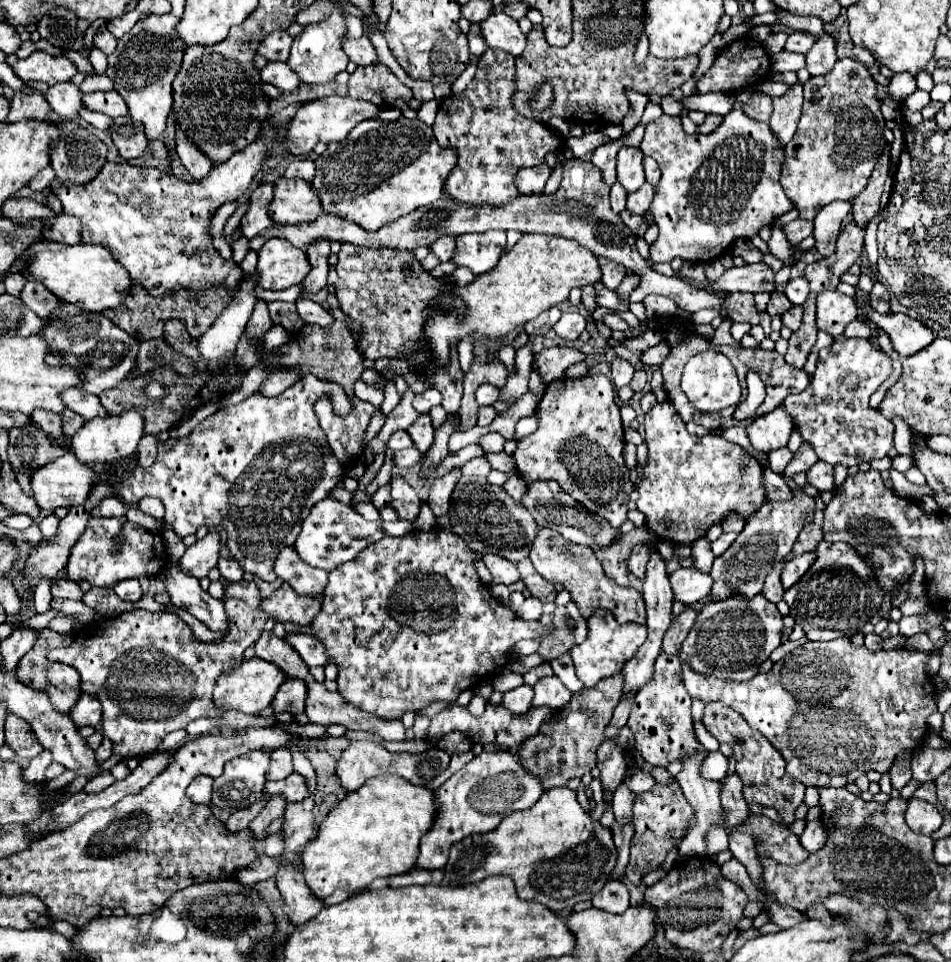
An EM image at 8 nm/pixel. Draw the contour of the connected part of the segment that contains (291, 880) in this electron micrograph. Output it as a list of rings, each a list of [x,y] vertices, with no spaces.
[[[292,865],[278,869],[276,883],[278,883],[278,889],[280,889],[286,905],[292,911],[290,921],[294,925],[302,925],[302,921],[316,917],[316,913],[320,913],[320,909],[326,905],[324,899],[310,893],[302,873],[298,869],[294,869]]]

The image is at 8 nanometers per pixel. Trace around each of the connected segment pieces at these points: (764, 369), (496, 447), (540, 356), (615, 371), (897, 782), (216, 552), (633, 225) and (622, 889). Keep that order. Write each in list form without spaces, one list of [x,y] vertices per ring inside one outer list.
[[[738,347],[738,349],[730,355],[730,361],[735,367],[742,389],[740,403],[743,402],[744,399],[746,399],[746,395],[748,395],[748,389],[746,389],[746,371],[748,371],[748,369],[756,371],[756,373],[760,375],[760,379],[764,381],[764,385],[766,385],[766,399],[764,399],[764,403],[758,407],[756,417],[760,417],[760,415],[764,415],[764,413],[770,413],[772,409],[780,407],[780,403],[782,403],[790,393],[802,392],[811,381],[810,377],[803,369],[794,369],[794,367],[788,365],[788,363],[784,361],[784,357],[780,357],[776,351],[764,351],[764,349],[760,349],[760,347]]]
[[[488,433],[484,437],[480,437],[478,445],[484,449],[484,451],[502,451],[504,447],[504,437],[500,433]]]
[[[550,347],[534,355],[534,365],[538,367],[540,377],[548,383],[562,379],[570,365],[576,365],[582,361],[586,361],[586,355],[570,347]]]
[[[614,359],[612,361],[612,381],[614,381],[616,387],[628,385],[632,375],[634,375],[634,367],[628,361],[624,361],[624,359]]]
[[[904,753],[902,757],[896,759],[896,763],[890,769],[890,779],[892,779],[892,787],[894,789],[902,789],[912,779],[912,773],[910,773],[910,753]]]
[[[210,531],[206,537],[198,539],[192,547],[188,547],[184,557],[180,559],[180,565],[184,573],[202,579],[208,575],[210,569],[218,565],[218,559],[220,559],[220,535],[216,531]]]
[[[624,209],[624,211],[620,213],[620,217],[622,217],[624,225],[626,225],[628,229],[632,229],[634,233],[636,233],[636,229],[642,225],[642,221],[644,221],[644,217],[642,217],[642,215],[634,215],[634,213],[628,213],[628,209]]]
[[[610,879],[608,885],[596,897],[592,897],[592,905],[610,913],[624,913],[630,907],[630,895],[626,885],[620,879]]]

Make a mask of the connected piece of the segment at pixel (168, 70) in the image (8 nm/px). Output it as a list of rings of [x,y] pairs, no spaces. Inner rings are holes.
[[[172,13],[140,19],[122,39],[118,39],[116,51],[108,57],[106,75],[114,81],[114,89],[126,101],[130,117],[144,123],[150,141],[158,139],[166,127],[172,111],[172,81],[180,71],[182,55],[186,51],[184,41],[176,41],[176,21],[180,21],[180,17]]]

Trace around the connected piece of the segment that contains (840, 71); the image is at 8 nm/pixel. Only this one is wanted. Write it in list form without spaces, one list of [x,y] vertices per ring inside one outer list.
[[[840,59],[828,75],[812,77],[804,85],[804,113],[798,121],[794,139],[786,145],[786,163],[780,177],[786,195],[794,201],[796,209],[800,209],[802,219],[814,219],[824,205],[836,199],[854,199],[866,187],[876,159],[886,147],[886,139],[882,133],[886,121],[880,111],[876,87],[878,83],[874,81],[868,67],[856,59]]]

